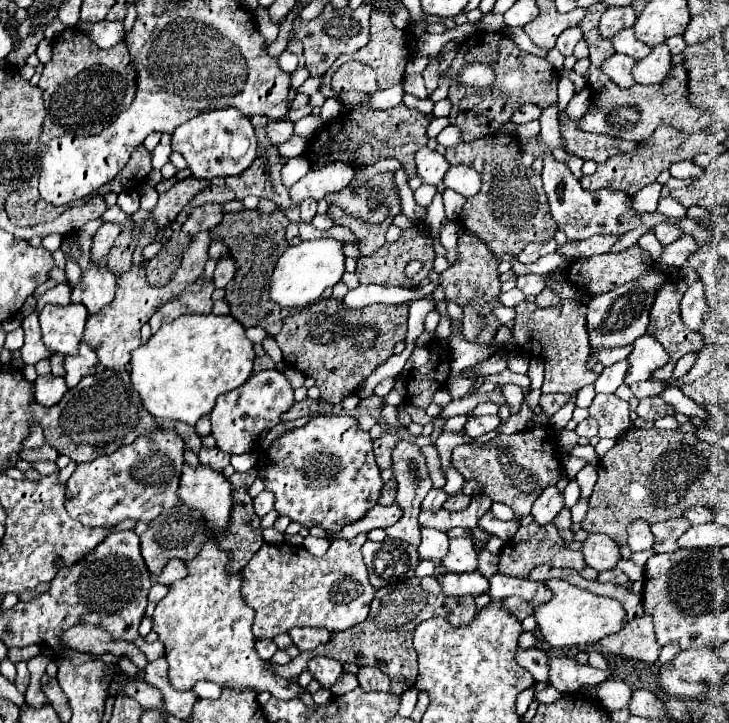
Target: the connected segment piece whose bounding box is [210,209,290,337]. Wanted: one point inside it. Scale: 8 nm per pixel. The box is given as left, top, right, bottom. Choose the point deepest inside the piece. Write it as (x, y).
(256, 240)

